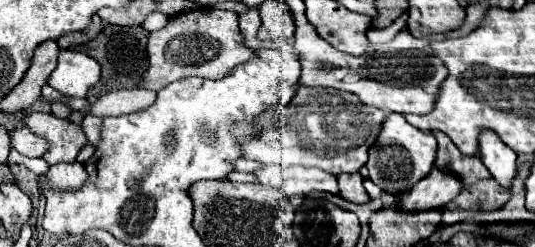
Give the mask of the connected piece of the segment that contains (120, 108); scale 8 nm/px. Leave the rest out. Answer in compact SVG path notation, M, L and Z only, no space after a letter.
M122 89L122 91L108 91L106 95L98 97L86 113L96 117L112 117L112 115L126 115L132 111L142 111L156 101L154 91L146 89Z

